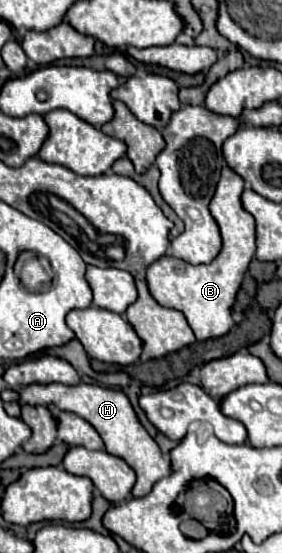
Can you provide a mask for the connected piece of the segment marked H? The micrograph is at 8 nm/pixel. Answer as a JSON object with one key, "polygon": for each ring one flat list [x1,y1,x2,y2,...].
{"polygon":[[78,383,78,385,30,385,20,391,20,401,28,405,48,405,50,409,60,409,68,413,76,413,78,417,86,419,104,439,106,451,110,455,122,457,134,471,136,471,136,485,132,489,134,497,144,497,152,491,154,483,160,477,166,477,172,473,172,465,168,459,164,459,158,443,148,435,148,431,142,427,142,423,136,417,134,407,130,405,128,397,120,389,108,389,100,385,90,383]]}

